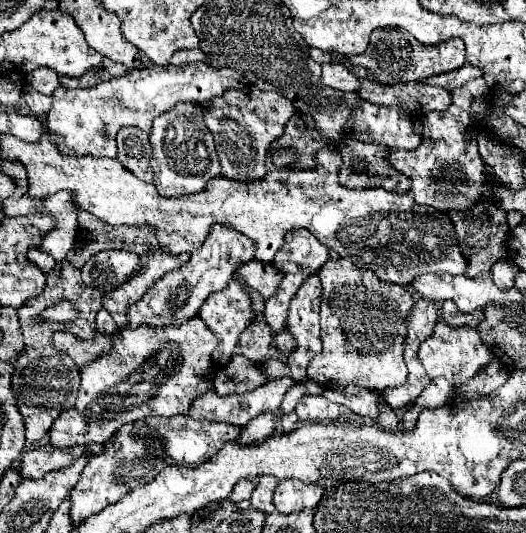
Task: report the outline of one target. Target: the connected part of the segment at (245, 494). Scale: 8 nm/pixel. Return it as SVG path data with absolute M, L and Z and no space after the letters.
M242 478L242 480L234 486L232 494L230 494L226 500L232 502L232 504L240 504L242 500L248 500L248 498L252 496L252 492L254 492L254 482L248 480L248 478Z

